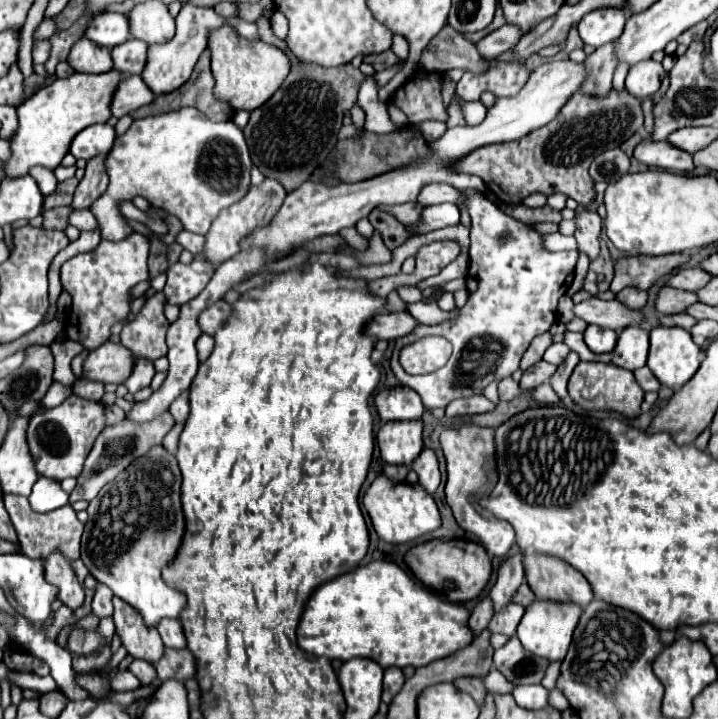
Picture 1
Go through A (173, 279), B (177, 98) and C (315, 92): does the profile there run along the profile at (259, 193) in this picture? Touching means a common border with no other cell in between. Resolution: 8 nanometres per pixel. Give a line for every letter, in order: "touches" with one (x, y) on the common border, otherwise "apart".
A: touches (209, 260)
B: apart
C: touches (278, 181)

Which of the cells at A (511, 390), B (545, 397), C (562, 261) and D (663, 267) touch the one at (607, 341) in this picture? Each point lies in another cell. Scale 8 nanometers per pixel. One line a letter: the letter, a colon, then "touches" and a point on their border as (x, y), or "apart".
A: apart
B: apart
C: apart
D: apart

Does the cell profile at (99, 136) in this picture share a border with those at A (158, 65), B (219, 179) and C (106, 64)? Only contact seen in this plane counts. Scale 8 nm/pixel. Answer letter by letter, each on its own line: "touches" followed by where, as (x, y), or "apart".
A: apart
B: touches (112, 146)
C: apart

